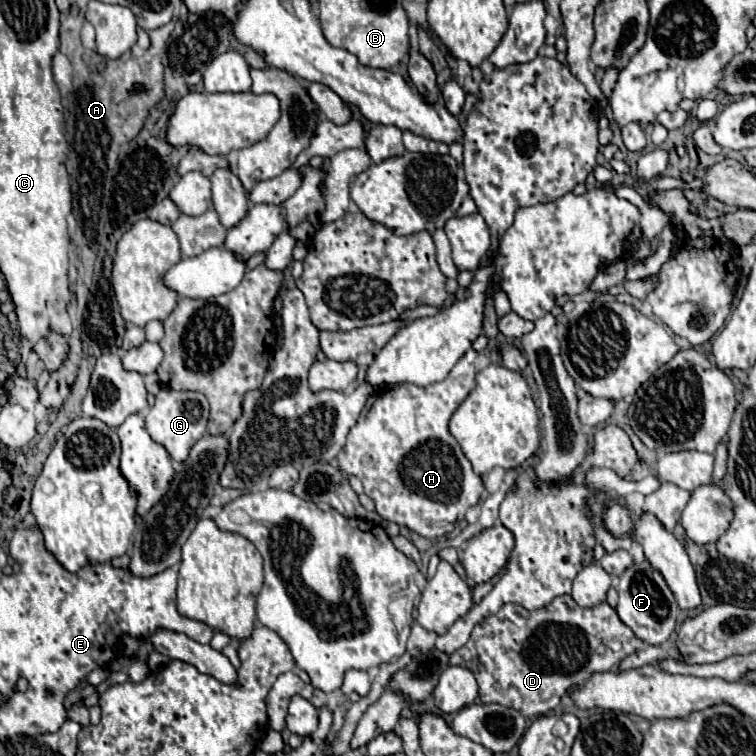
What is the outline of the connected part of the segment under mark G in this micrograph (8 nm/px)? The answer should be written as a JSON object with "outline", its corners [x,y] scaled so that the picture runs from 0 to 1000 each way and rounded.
{"outline":[[[214,515],[206,522],[204,536],[193,546],[193,567],[198,578],[212,586],[230,610],[243,610],[249,604],[249,591],[272,573],[275,560],[275,528],[259,517],[230,517]]]}

